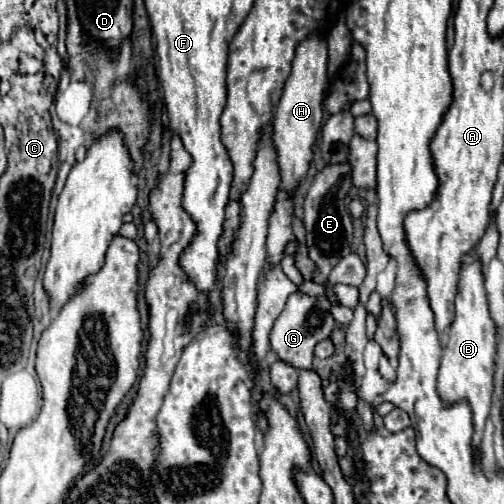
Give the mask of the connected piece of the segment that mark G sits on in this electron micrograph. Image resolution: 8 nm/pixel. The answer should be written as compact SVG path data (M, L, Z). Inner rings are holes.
M294 292L288 302L284 312L280 314L280 318L274 322L272 334L270 334L270 344L272 350L278 354L280 360L292 364L294 368L312 368L312 358L314 358L314 346L320 340L326 340L334 326L336 320L330 314L330 300L328 296L308 296L304 292Z

